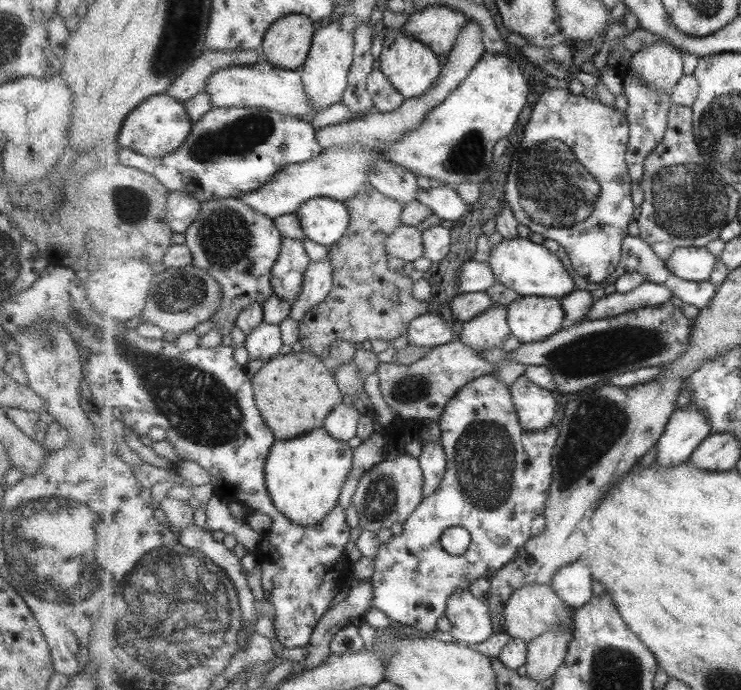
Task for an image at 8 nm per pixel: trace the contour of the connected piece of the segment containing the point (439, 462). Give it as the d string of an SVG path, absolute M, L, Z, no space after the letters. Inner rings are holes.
M429 442L423 445L419 459L425 477L423 486L423 498L425 498L439 489L447 472L448 460L440 442Z

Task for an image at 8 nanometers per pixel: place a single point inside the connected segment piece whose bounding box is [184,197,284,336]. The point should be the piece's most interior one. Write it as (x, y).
(239, 246)

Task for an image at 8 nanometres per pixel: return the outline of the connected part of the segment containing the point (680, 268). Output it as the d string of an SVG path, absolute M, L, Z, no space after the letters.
M681 247L664 262L679 278L691 282L705 282L714 273L718 258L707 247Z

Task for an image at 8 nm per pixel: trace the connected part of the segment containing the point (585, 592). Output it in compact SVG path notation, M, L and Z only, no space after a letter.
M579 560L569 563L555 574L552 587L571 608L581 608L593 599L591 568Z

